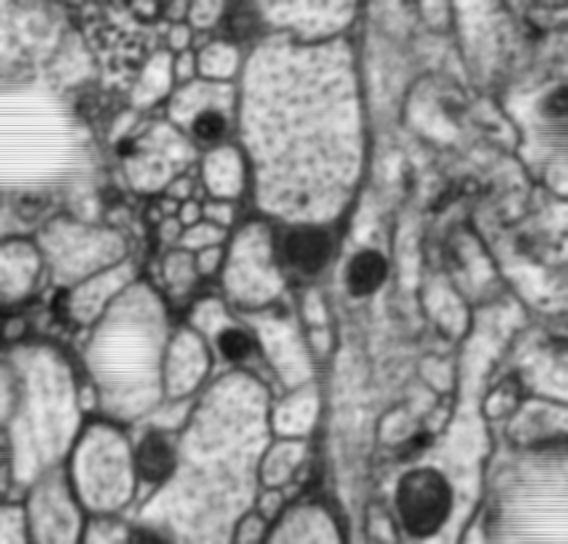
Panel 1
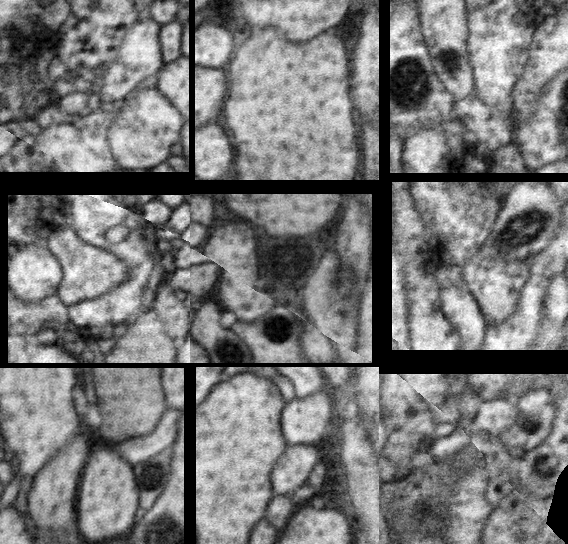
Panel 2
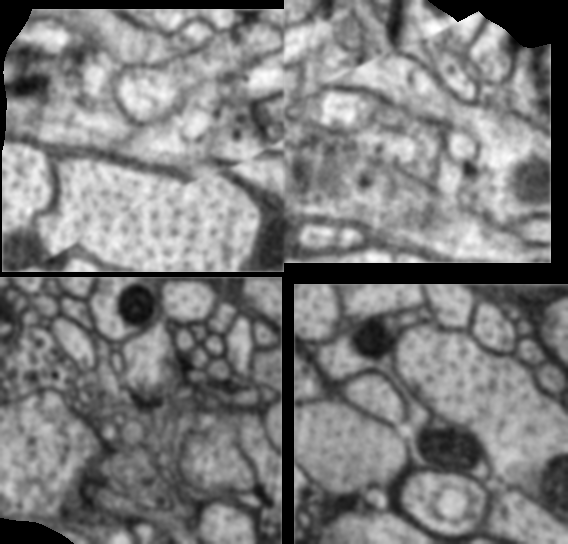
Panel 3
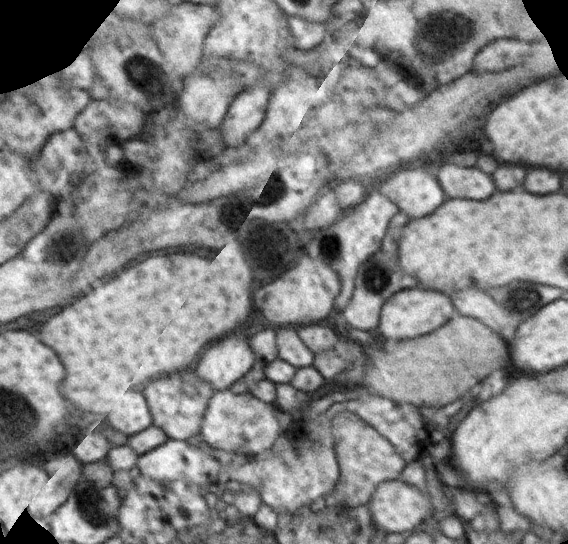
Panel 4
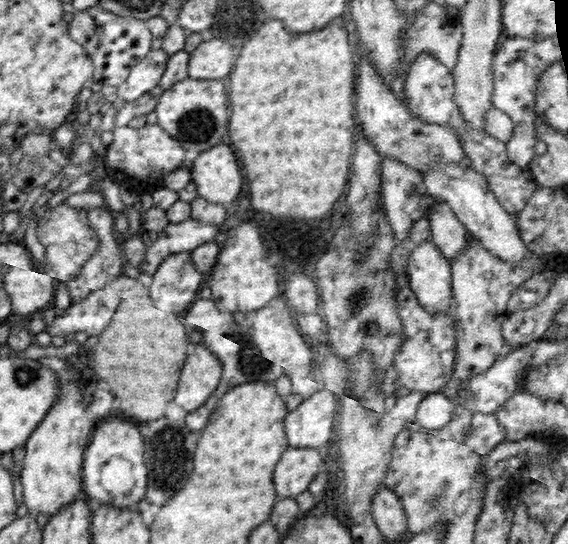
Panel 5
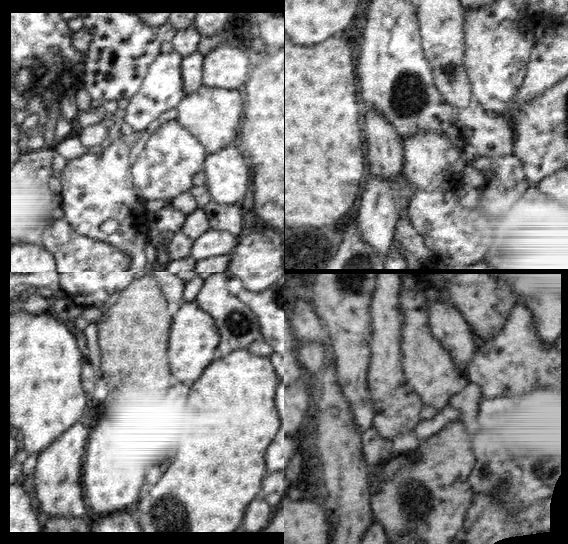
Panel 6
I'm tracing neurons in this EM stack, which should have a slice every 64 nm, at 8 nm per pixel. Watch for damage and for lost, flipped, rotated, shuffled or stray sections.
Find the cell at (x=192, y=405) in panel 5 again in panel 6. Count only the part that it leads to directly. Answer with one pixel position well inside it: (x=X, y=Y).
(x=194, y=337)

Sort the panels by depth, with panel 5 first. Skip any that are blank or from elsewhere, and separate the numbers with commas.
5, 3, 1, 4, 6, 2

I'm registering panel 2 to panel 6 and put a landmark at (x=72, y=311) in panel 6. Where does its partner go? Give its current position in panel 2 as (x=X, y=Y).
(x=79, y=344)

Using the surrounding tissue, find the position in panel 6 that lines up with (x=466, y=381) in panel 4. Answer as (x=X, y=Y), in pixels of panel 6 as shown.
(x=110, y=363)

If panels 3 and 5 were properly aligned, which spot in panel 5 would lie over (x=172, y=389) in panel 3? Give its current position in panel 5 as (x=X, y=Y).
(x=125, y=182)

